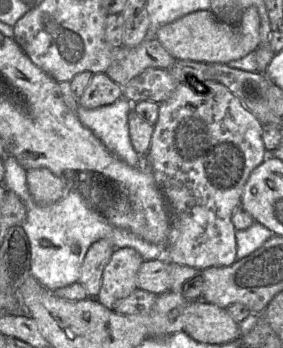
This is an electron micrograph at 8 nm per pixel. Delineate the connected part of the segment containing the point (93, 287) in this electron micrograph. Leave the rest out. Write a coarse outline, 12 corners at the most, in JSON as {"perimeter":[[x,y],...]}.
{"perimeter":[[108,239],[89,247],[78,281],[89,298],[98,295],[115,250]]}

